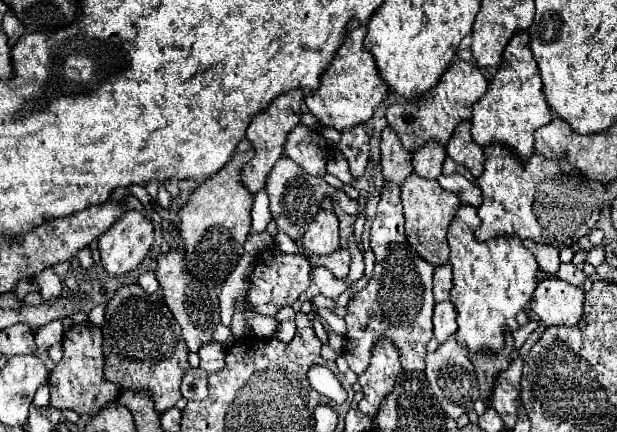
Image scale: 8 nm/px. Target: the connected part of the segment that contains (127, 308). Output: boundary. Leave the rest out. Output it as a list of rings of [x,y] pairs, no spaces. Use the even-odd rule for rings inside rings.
[[[123,285],[115,297],[107,305],[105,313],[105,325],[101,327],[103,331],[103,353],[105,353],[105,379],[119,385],[121,391],[147,391],[155,403],[155,411],[161,415],[163,411],[171,409],[179,399],[181,399],[181,377],[189,369],[187,363],[187,345],[181,337],[179,323],[171,315],[169,307],[165,305],[163,299],[159,299],[155,293],[149,295],[145,293],[139,285]]]

